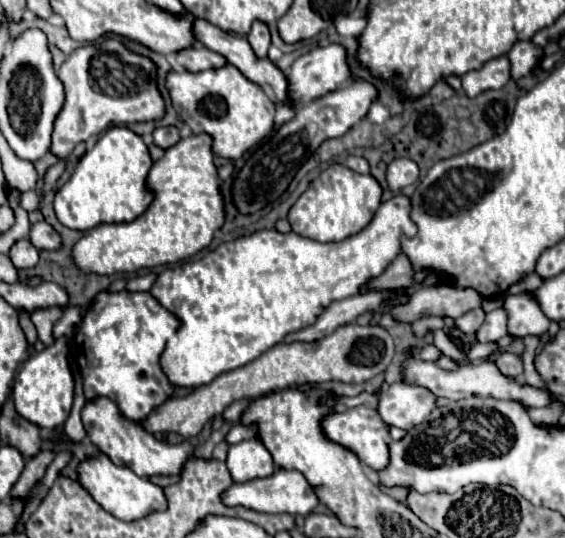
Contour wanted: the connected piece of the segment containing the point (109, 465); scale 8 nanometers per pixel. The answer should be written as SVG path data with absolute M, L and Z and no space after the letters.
M97 455L95 459L83 461L79 465L79 483L91 493L91 497L113 517L121 521L137 521L145 519L155 511L165 511L167 509L167 499L165 493L159 485L153 485L149 479L143 479L135 475L127 467L117 467L107 455Z

